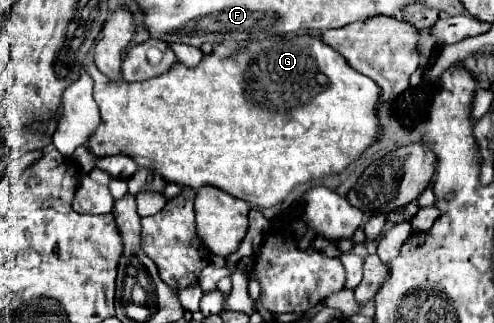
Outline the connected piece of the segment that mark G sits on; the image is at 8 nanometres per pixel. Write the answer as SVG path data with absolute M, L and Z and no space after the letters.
M279 34L279 36L273 36L273 38L261 40L259 44L257 42L245 42L243 48L229 50L229 54L235 54L235 56L225 56L225 54L217 54L217 52L213 52L209 56L203 56L199 66L195 66L195 68L187 68L185 64L175 62L169 72L165 72L157 78L151 78L151 80L143 80L143 82L125 82L125 80L111 82L95 68L95 64L91 64L91 78L95 80L95 100L97 100L99 110L101 110L101 124L97 126L95 134L89 140L89 150L95 156L125 154L125 156L131 156L141 168L153 168L167 182L177 182L177 184L189 186L193 190L197 190L205 184L211 184L211 186L217 186L217 188L229 192L235 198L241 198L241 200L249 202L251 206L271 208L271 206L281 204L297 184L307 182L309 178L311 180L313 178L325 178L329 174L343 172L367 148L371 148L373 144L379 142L381 126L379 126L379 116L377 114L379 114L379 102L381 102L381 88L371 78L367 78L363 74L357 74L343 60L341 54L337 54L333 48L329 48L319 38L313 38L313 36L283 38Z

